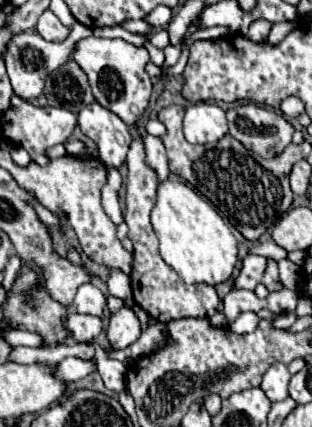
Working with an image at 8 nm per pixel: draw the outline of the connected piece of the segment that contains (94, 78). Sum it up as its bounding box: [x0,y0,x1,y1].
[73,38,151,128]

